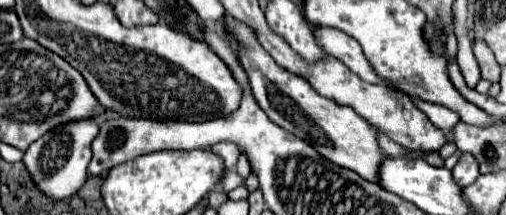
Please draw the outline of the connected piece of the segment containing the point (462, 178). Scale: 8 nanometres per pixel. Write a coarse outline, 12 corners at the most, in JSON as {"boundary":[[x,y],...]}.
{"boundary":[[460,153],[454,179],[462,187],[472,185],[480,175],[476,157]]}

